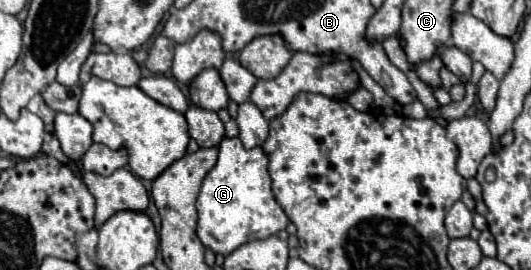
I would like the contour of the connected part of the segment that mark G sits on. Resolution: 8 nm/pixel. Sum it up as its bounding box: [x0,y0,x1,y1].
[198,138,288,254]

